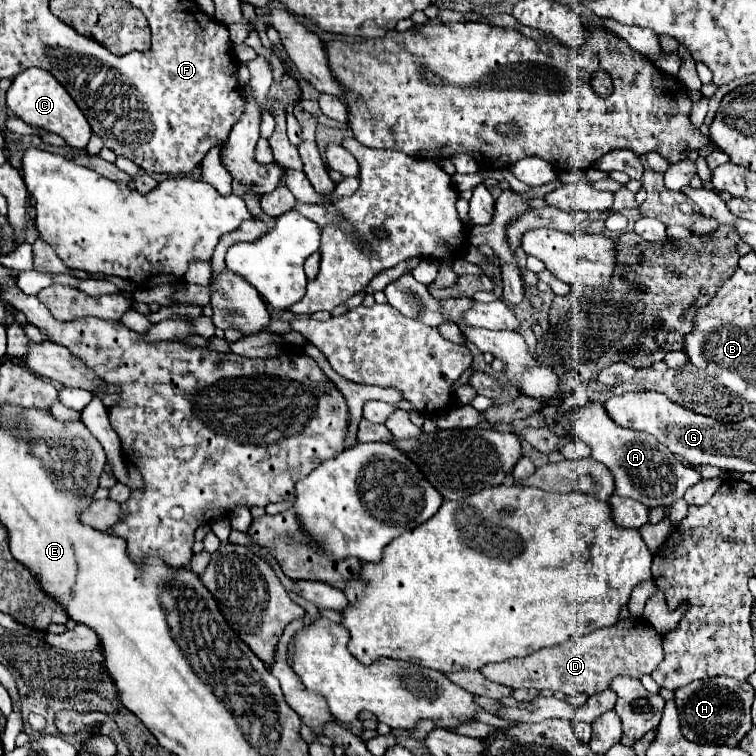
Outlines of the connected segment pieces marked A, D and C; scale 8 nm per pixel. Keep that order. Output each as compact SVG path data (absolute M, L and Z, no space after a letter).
M589 402L575 416L569 416L569 422L575 436L591 446L591 458L609 466L615 478L615 494L619 496L633 498L647 508L671 506L675 500L683 498L687 488L701 480L693 466L681 464L679 458L661 446L653 436L617 426L599 402Z
M629 620L631 624L615 624L611 628L595 630L593 634L585 634L579 640L563 642L551 648L543 648L525 658L511 658L499 664L487 664L481 668L481 674L497 684L509 688L535 688L535 690L553 690L563 692L567 696L587 694L593 696L603 692L609 686L609 680L615 676L641 678L643 674L651 674L657 664L663 660L663 642L661 634L653 630L647 622L639 624Z
M29 68L13 78L11 88L7 90L7 106L9 110L21 118L29 126L43 128L47 132L53 132L61 136L71 148L85 148L91 138L91 126L79 106L73 102L73 98L67 94L67 90L45 70L41 68Z

